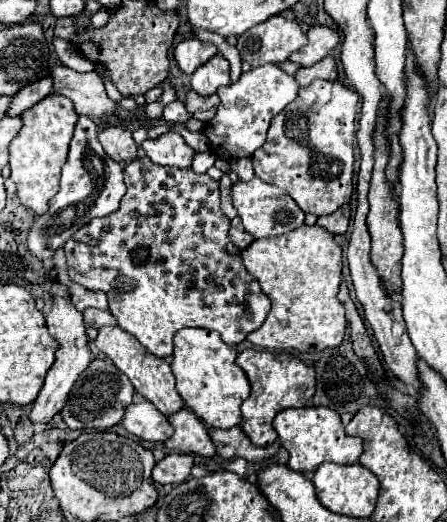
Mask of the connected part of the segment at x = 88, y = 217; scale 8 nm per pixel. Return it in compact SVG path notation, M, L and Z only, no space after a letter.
M79 116L69 146L69 156L61 172L61 190L49 202L49 210L41 216L35 216L33 226L27 234L29 252L43 262L49 262L55 250L63 246L79 228L89 224L93 218L115 212L119 208L119 200L125 194L123 166L103 152L97 134L97 122L87 116Z

